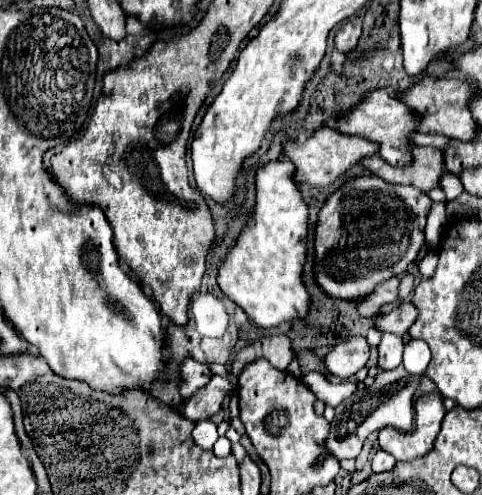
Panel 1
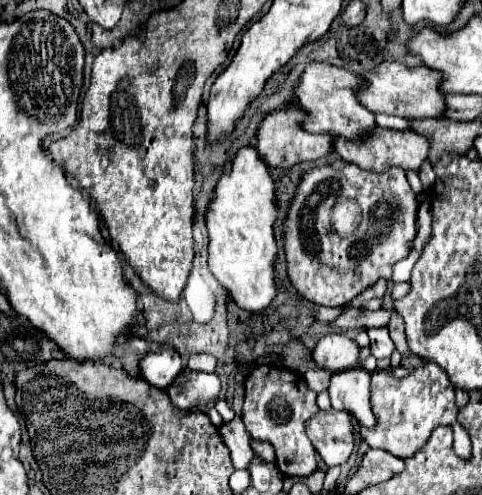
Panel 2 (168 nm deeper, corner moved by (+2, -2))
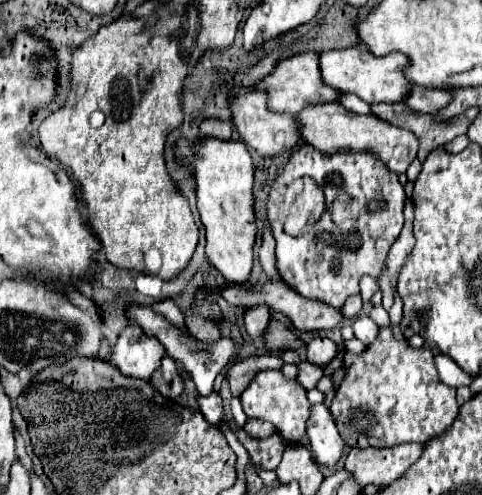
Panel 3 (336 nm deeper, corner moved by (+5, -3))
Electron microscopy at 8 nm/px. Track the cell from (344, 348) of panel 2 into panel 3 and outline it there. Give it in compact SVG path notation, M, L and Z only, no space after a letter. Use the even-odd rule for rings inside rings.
M313 339L307 345L307 361L313 365L327 365L337 355L337 345L331 339Z

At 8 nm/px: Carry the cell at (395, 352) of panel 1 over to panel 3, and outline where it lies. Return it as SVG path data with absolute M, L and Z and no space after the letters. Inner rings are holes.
M361 317L361 319L353 321L353 331L359 341L363 341L365 345L371 345L377 339L379 327L369 317Z

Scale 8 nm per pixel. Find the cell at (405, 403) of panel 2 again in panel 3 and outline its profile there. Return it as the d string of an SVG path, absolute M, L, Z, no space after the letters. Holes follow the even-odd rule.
M381 327L379 337L363 355L345 355L347 375L331 403L335 425L349 447L395 447L401 443L425 443L443 433L457 417L455 389L439 381L431 349L411 349L407 341L395 341L391 327Z

